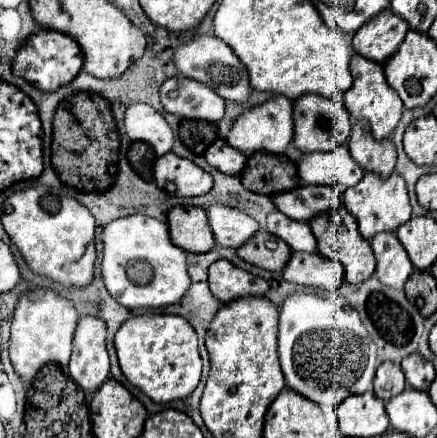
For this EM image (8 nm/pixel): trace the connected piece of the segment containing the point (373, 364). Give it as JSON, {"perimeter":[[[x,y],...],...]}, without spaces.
{"perimeter":[[[304,292],[288,296],[280,308],[278,358],[288,388],[320,408],[338,408],[348,396],[372,390],[378,368],[376,346],[370,342],[358,312],[342,296],[320,298]]]}

